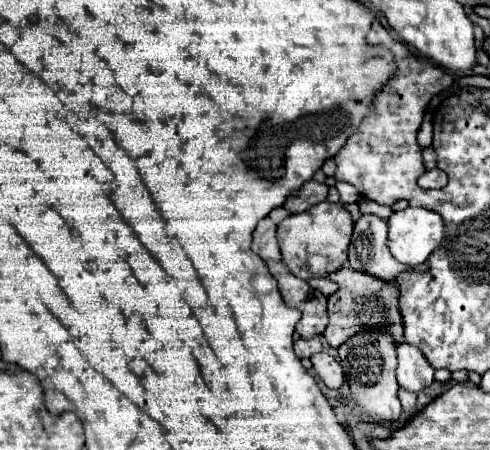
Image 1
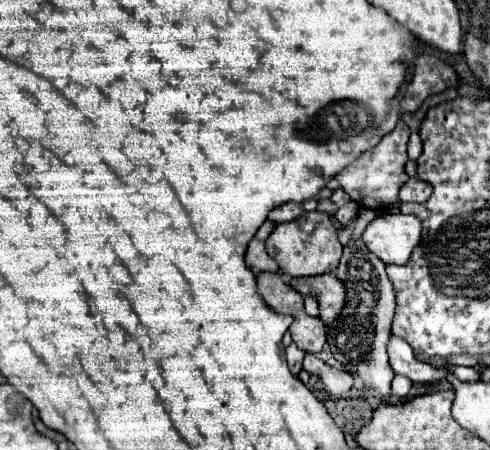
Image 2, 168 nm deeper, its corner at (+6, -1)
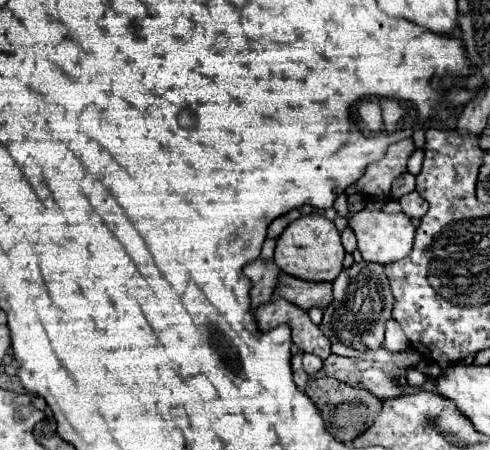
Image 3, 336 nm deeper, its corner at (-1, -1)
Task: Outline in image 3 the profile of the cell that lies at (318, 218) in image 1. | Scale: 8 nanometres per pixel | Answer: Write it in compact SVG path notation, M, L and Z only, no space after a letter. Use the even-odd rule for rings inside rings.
M309 214L291 222L279 236L275 248L275 264L285 274L309 282L333 282L343 270L343 258L345 250L341 246L341 236L335 224L323 214Z

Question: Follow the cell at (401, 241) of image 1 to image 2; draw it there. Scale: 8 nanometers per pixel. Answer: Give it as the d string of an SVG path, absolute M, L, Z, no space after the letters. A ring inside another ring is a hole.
M382 214L366 226L362 238L382 262L406 264L416 244L420 244L422 224L412 214Z

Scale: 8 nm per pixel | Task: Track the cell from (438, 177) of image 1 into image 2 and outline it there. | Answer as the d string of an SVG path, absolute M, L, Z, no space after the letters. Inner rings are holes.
M410 178L400 190L402 202L426 202L430 196L432 196L432 184L420 178Z

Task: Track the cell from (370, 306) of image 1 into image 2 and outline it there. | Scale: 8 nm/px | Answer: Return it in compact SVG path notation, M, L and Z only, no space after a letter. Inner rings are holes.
M322 274L322 276L312 276L312 278L286 278L292 288L298 292L308 292L316 296L320 304L320 318L324 324L332 324L336 316L340 316L340 310L344 310L344 284L336 280L334 274Z

